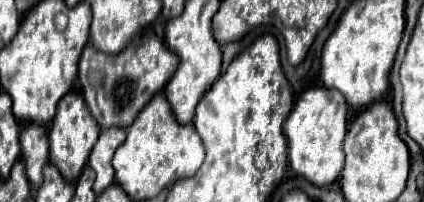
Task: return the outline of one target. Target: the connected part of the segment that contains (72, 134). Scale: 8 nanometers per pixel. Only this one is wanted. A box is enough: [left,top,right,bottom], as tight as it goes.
[49,91,99,181]

